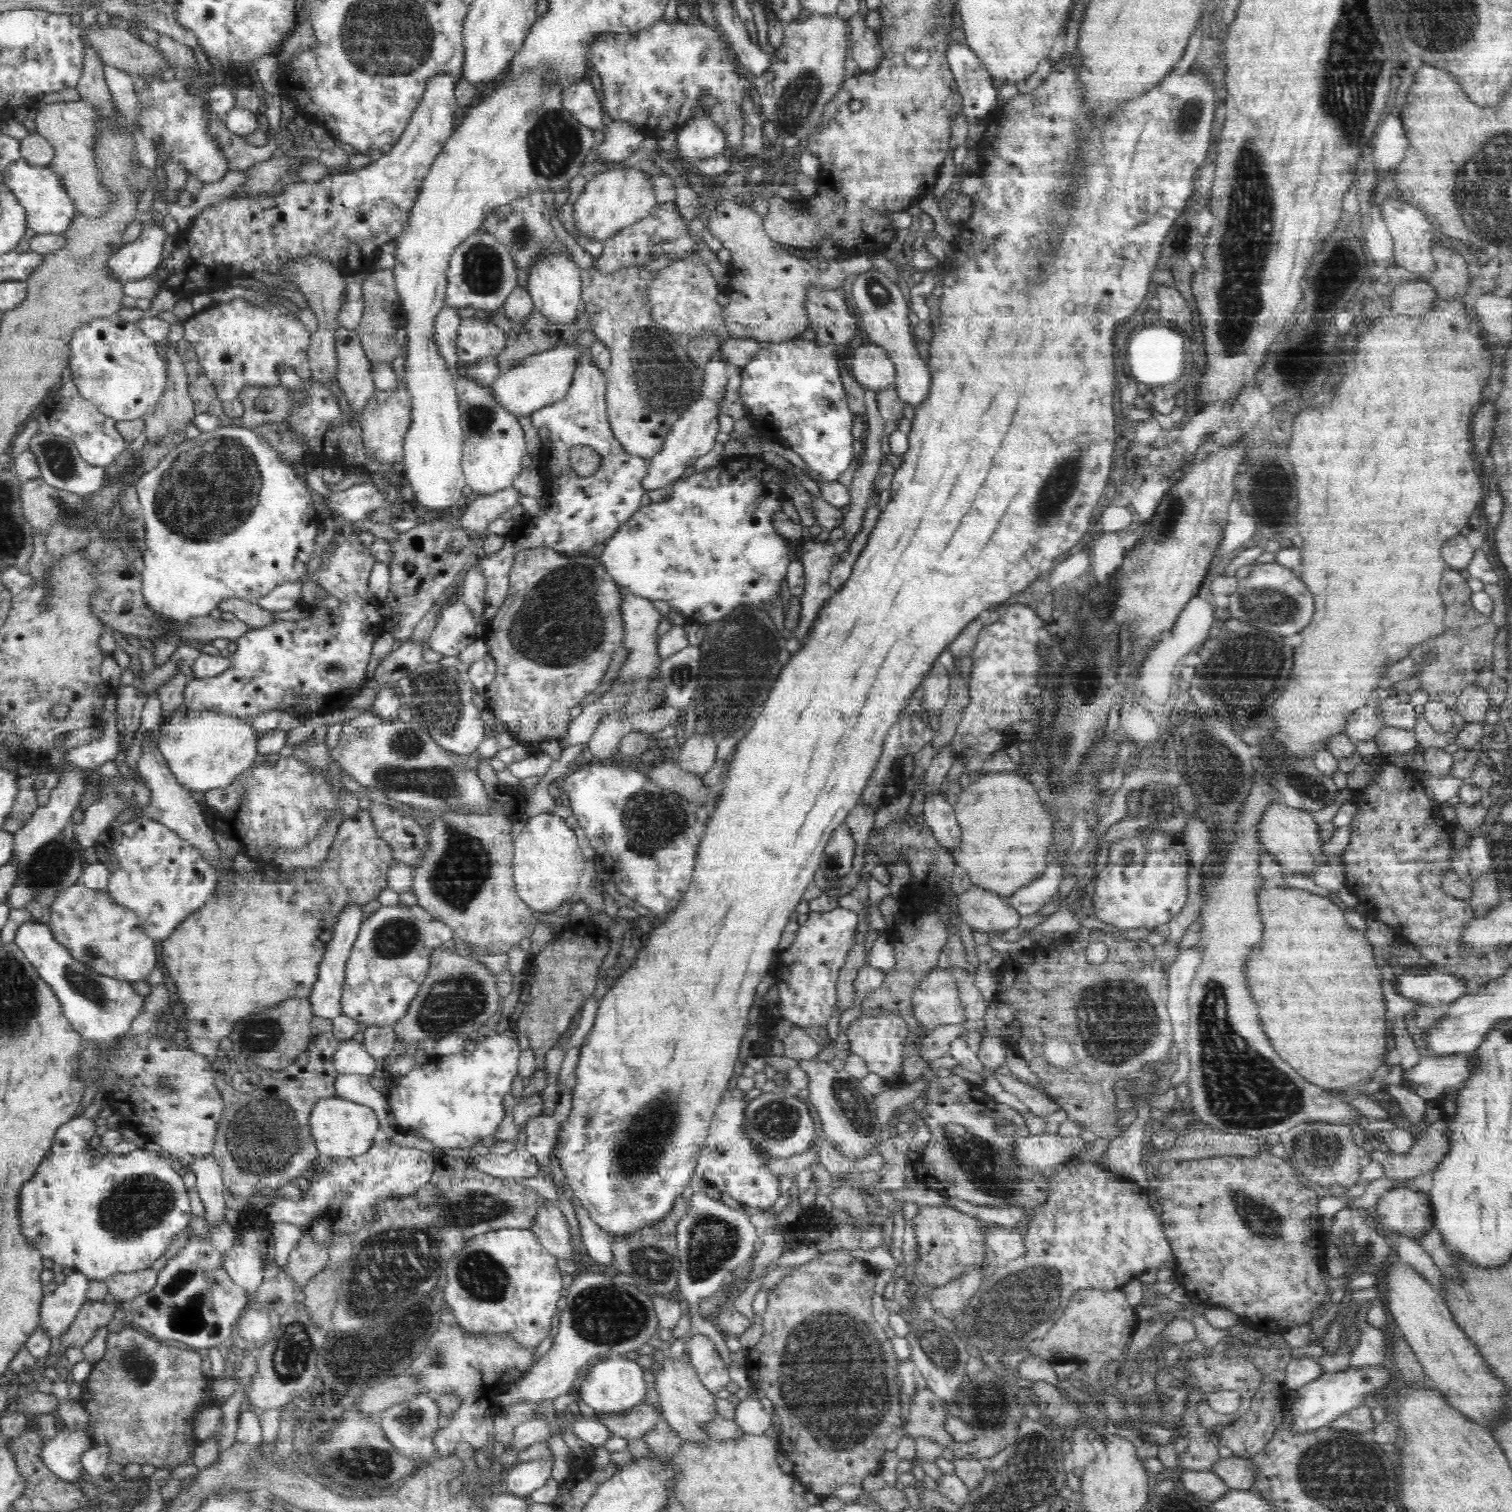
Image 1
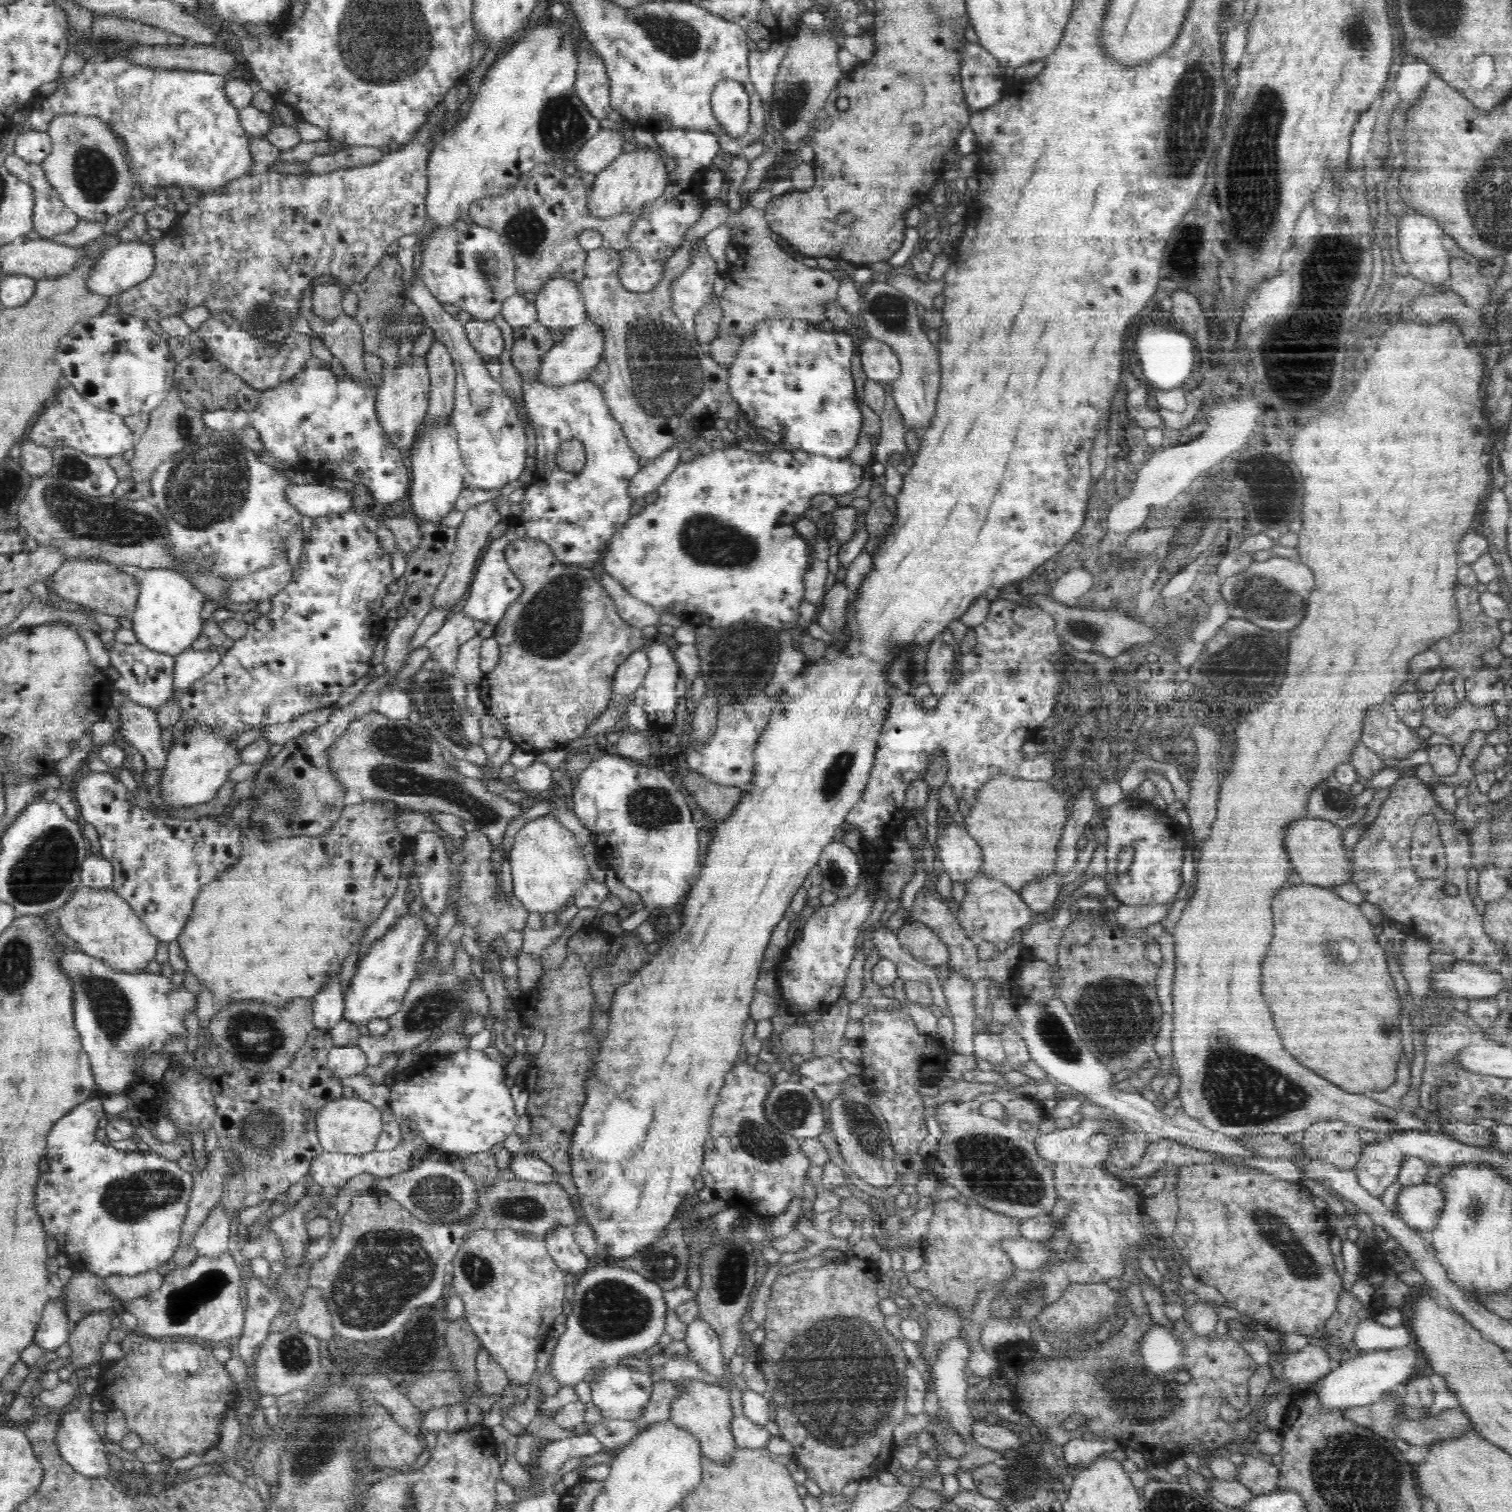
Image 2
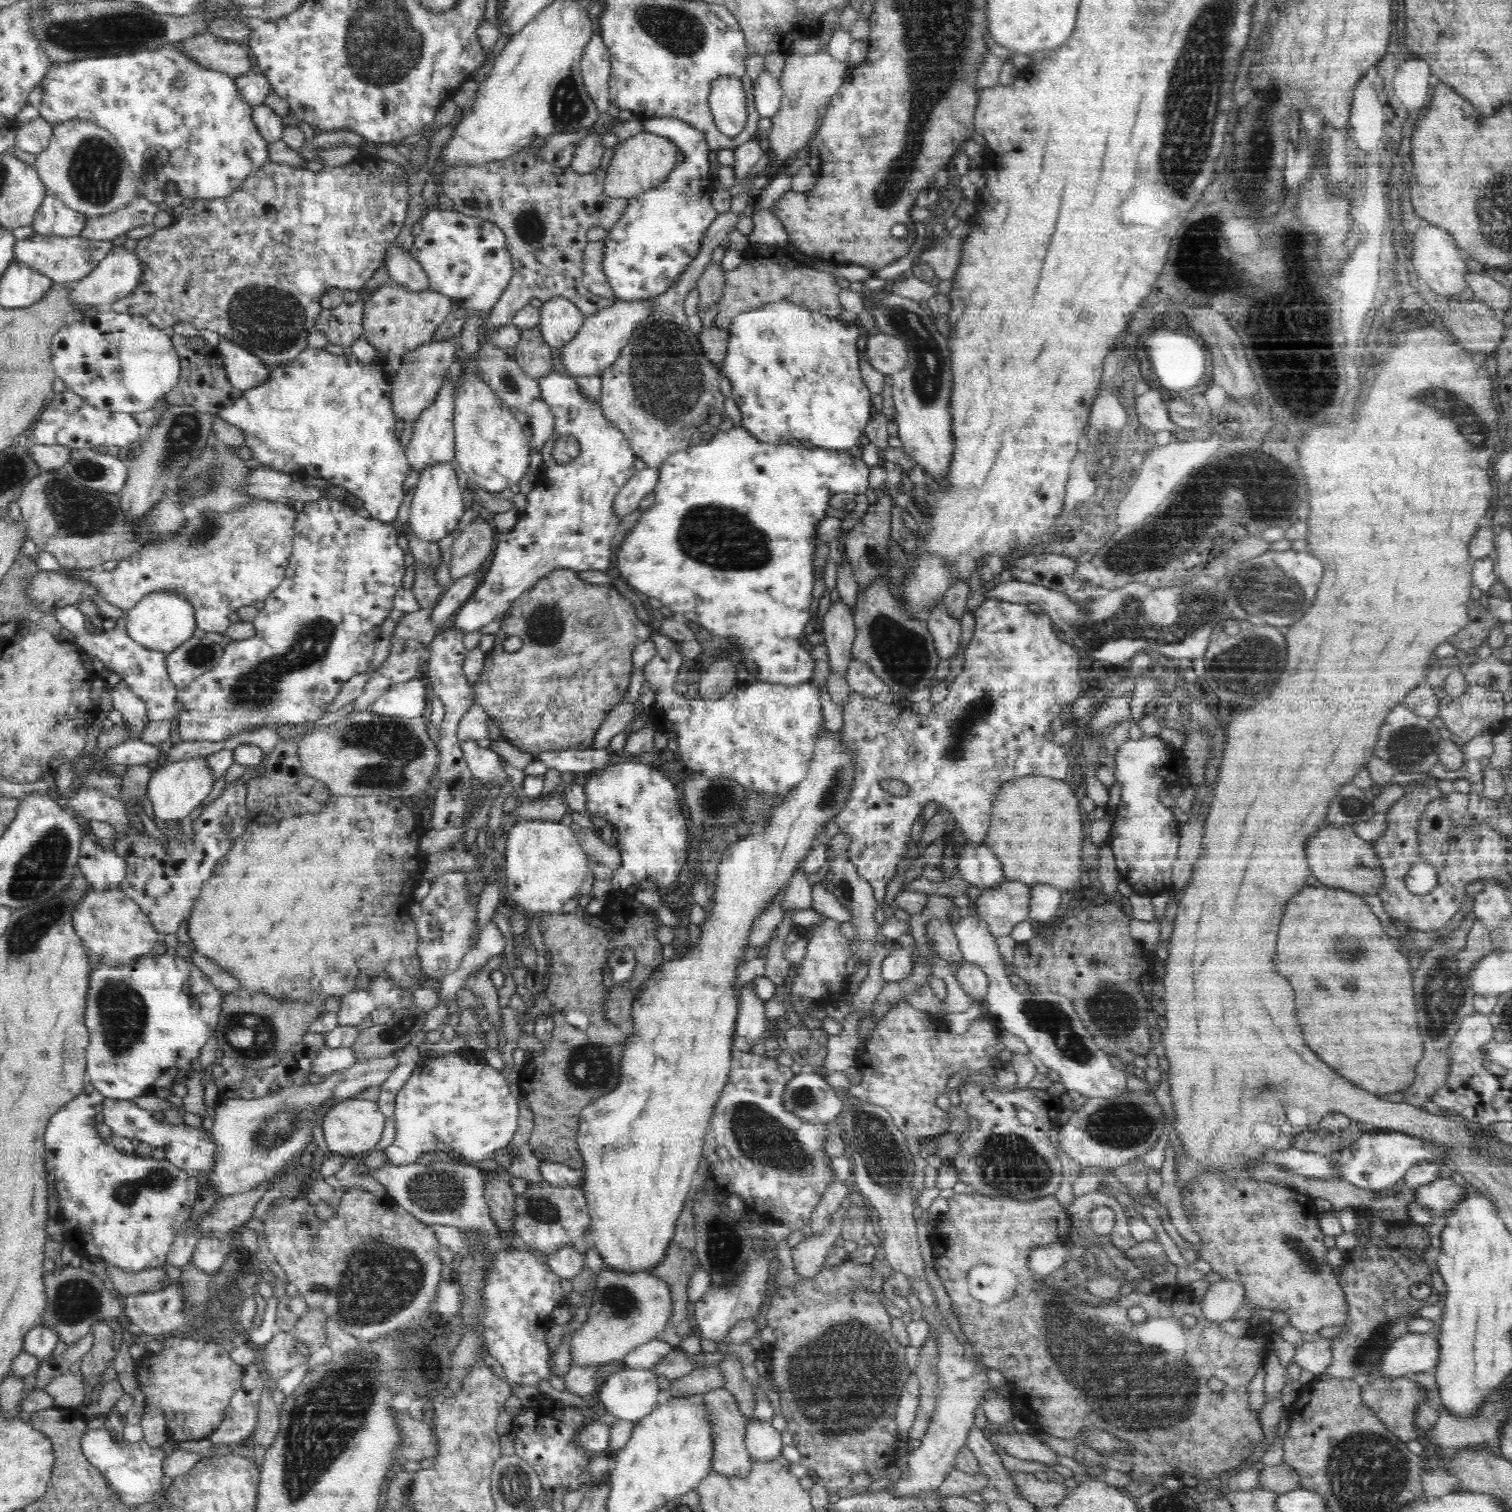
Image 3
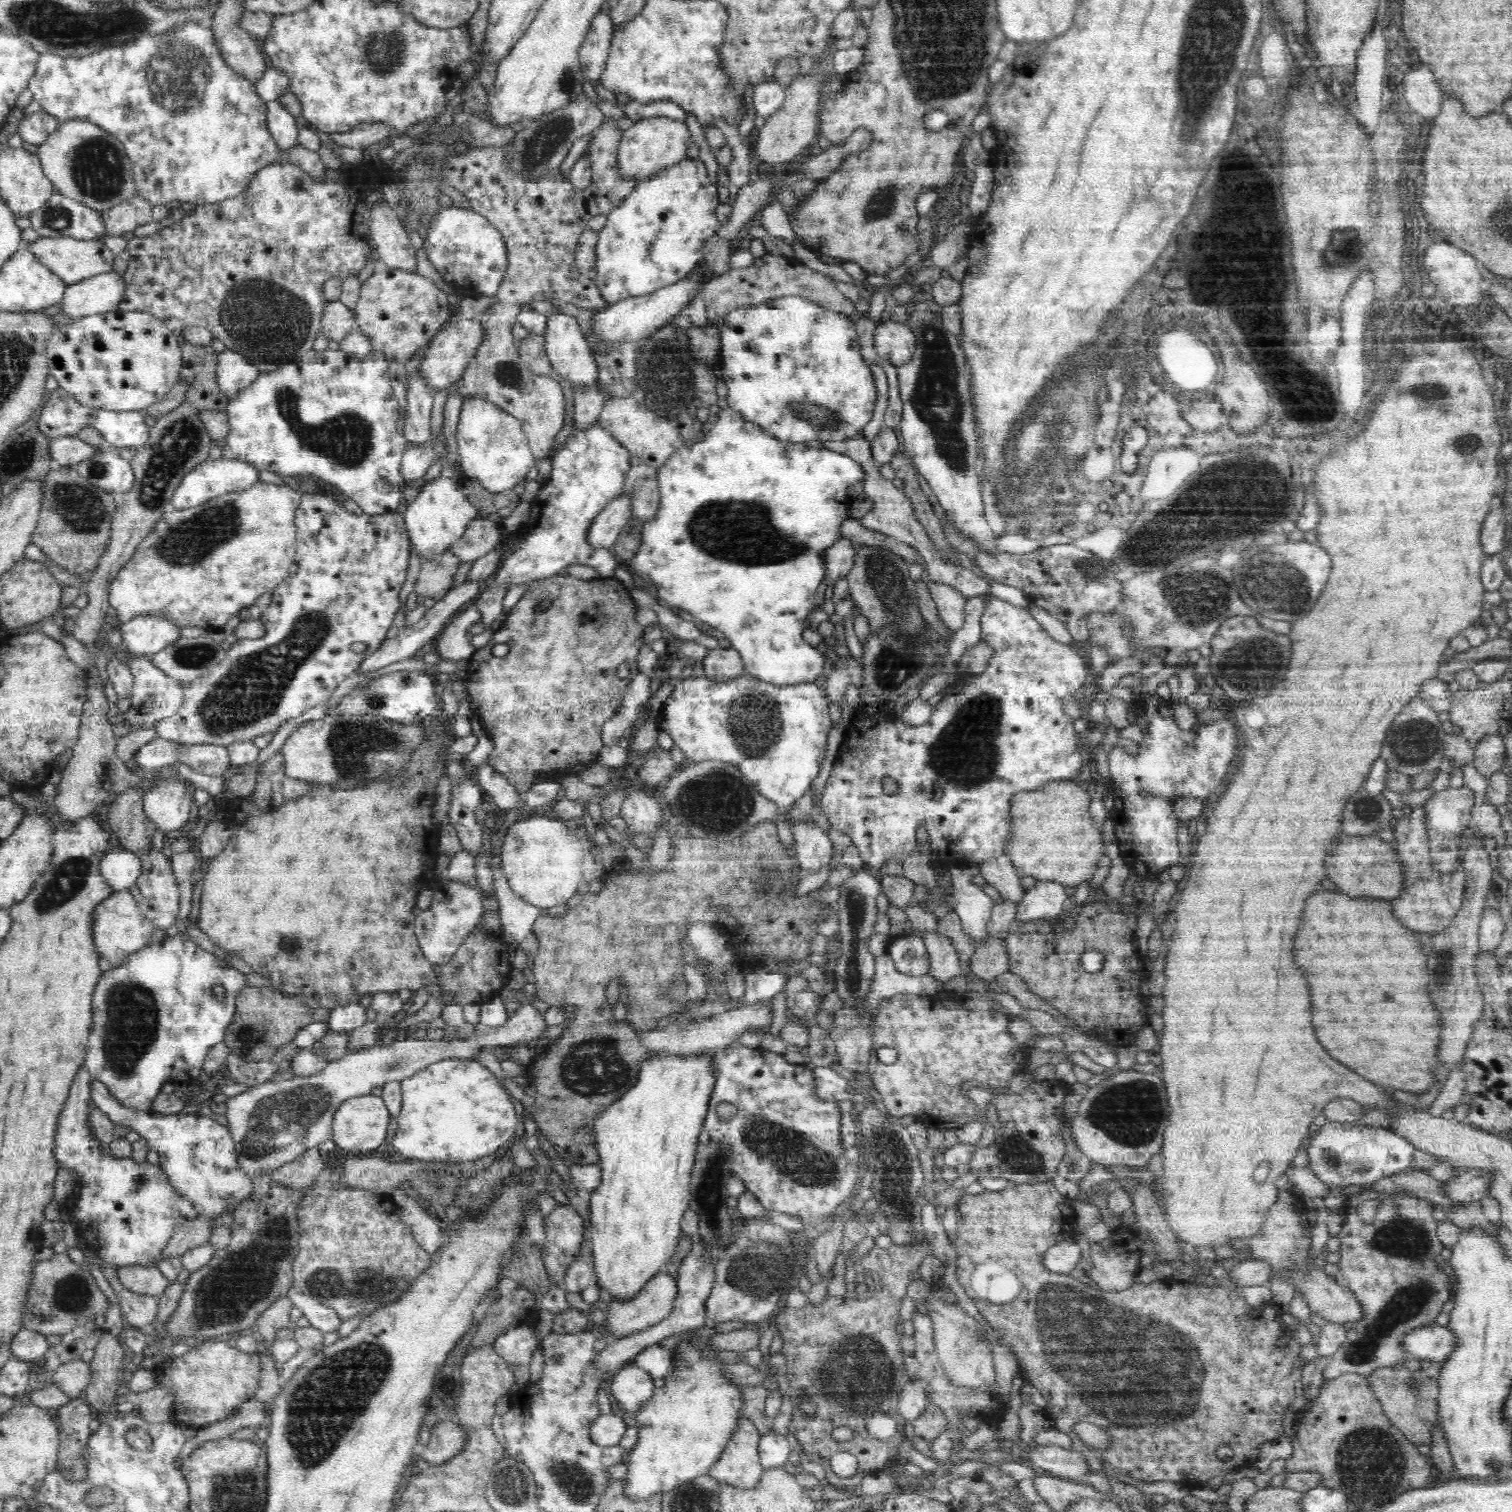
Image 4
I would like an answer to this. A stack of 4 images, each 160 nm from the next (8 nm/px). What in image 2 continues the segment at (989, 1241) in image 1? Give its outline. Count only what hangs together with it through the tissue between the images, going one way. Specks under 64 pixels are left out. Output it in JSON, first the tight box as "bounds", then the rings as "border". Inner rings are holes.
{"bounds":[1000,1237,1050,1271],"border":[[[1025,1237],[1002,1239],[1000,1248],[1016,1267],[1028,1271],[1040,1268],[1050,1258],[1050,1251],[1042,1242]]]}

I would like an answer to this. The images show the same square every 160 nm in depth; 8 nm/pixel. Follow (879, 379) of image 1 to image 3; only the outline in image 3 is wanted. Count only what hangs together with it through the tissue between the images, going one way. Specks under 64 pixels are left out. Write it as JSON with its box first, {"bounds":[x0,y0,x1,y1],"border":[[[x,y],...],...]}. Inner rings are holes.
{"bounds":[867,334,908,375],"border":[[[887,334],[870,335],[867,340],[868,361],[882,375],[895,375],[908,364],[906,345],[895,336]]]}

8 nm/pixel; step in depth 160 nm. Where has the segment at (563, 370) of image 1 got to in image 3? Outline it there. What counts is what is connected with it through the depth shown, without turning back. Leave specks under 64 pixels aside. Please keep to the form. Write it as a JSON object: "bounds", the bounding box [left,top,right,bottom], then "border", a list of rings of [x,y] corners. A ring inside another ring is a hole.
{"bounds":[560,299,651,378],"border":[[[639,299],[634,301],[619,300],[612,303],[608,308],[585,317],[576,336],[570,342],[567,342],[566,346],[560,351],[560,362],[564,366],[566,375],[573,378],[601,376],[604,369],[608,369],[608,366],[612,366],[616,362],[616,358],[619,358],[620,350],[630,340],[636,325],[647,319],[648,315],[651,315],[651,302],[648,299]]]}

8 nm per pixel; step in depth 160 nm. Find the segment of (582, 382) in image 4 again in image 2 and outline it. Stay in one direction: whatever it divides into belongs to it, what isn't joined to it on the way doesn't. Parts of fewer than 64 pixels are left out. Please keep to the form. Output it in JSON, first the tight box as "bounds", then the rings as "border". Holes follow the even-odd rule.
{"bounds":[533,276,588,332],"border":[[[551,276],[540,287],[533,303],[539,322],[552,329],[552,332],[567,332],[588,321],[578,285],[566,277]]]}

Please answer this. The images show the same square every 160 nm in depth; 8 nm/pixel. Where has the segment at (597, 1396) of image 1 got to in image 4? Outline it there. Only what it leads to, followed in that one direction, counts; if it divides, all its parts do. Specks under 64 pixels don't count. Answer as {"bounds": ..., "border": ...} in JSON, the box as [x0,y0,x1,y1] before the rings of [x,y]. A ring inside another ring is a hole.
{"bounds":[610,1363,655,1413],"border":[[[633,1363],[611,1377],[610,1392],[622,1410],[635,1413],[642,1409],[655,1392],[653,1377]]]}

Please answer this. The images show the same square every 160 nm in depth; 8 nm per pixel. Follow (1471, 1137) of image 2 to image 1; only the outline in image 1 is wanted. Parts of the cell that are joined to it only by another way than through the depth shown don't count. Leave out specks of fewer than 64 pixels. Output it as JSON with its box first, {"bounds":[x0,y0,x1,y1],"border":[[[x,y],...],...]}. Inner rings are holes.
{"bounds":[1369,1116,1450,1182],"border":[[[1444,1116],[1440,1121],[1421,1128],[1412,1148],[1409,1148],[1409,1151],[1402,1154],[1392,1151],[1382,1152],[1378,1148],[1373,1148],[1369,1153],[1371,1160],[1380,1163],[1384,1171],[1384,1177],[1394,1178],[1398,1180],[1397,1182],[1411,1179],[1418,1175],[1431,1174],[1435,1166],[1440,1164],[1440,1161],[1449,1151],[1449,1138],[1447,1135],[1447,1126],[1449,1123],[1450,1120]]]}

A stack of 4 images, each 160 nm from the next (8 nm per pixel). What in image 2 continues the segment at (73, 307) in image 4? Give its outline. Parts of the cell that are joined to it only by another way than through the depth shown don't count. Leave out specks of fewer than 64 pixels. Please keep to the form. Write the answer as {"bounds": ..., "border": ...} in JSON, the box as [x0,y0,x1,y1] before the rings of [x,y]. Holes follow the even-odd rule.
{"bounds":[86,240,155,297],"border":[[[139,240],[136,242],[124,241],[106,249],[98,256],[86,285],[92,293],[98,296],[111,297],[114,294],[122,294],[125,290],[148,279],[152,274],[155,262],[152,244],[146,244]]]}

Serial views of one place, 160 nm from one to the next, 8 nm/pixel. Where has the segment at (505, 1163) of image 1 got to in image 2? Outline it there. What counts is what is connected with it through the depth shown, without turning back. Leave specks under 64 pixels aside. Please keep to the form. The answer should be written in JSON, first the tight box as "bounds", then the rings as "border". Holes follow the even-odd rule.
{"bounds":[509,1150,558,1183],"border":[[[524,1150],[512,1157],[509,1169],[515,1178],[535,1183],[556,1182],[558,1173],[541,1158],[527,1154]]]}

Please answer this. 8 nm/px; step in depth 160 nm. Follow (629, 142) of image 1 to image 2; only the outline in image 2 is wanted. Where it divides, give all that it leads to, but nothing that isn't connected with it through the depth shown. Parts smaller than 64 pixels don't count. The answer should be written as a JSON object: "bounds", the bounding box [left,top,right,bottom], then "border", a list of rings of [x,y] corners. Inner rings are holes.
{"bounds":[574,129,626,173],"border":[[[600,129],[600,132],[584,142],[585,146],[574,158],[574,165],[577,172],[599,173],[604,170],[618,156],[623,154],[624,140],[626,133],[614,129]]]}

